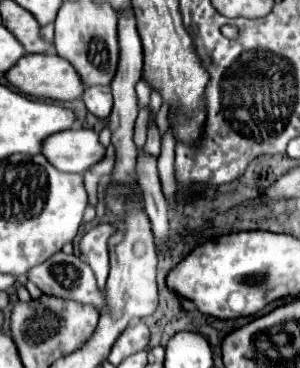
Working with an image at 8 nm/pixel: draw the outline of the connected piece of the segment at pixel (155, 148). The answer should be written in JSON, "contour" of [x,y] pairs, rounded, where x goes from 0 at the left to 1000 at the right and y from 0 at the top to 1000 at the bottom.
{"contour":[[[520,332],[493,337],[493,380],[480,391],[480,408],[500,418],[533,418],[533,353]]]}

